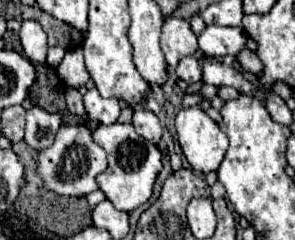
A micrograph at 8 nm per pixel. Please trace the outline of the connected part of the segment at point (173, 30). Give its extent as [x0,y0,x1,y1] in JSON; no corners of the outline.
[162,17,196,67]

